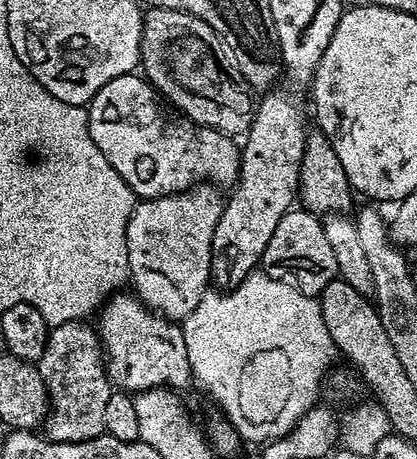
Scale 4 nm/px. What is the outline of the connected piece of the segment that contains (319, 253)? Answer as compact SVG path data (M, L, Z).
M290 210L282 222L278 222L264 251L262 268L270 278L286 282L302 294L316 298L322 290L326 290L330 281L337 279L338 262L334 262L334 250L326 239L321 217L307 210L296 211Z

